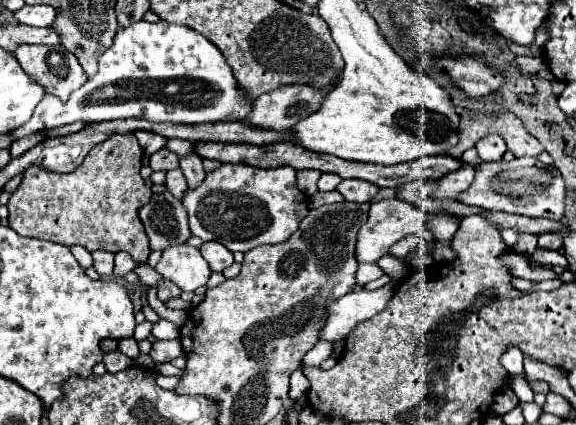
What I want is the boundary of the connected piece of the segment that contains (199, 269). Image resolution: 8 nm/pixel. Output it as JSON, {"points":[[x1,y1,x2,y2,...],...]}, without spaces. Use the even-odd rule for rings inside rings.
{"points":[[173,245,163,251,159,265,155,267,165,279,177,283,183,291,195,291,203,287,209,279,207,261,201,257,199,249,191,245]]}

